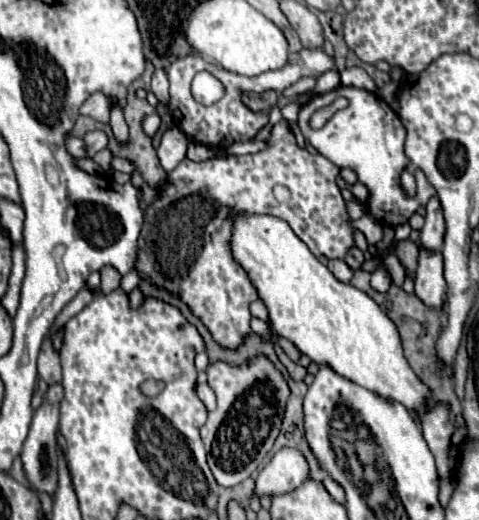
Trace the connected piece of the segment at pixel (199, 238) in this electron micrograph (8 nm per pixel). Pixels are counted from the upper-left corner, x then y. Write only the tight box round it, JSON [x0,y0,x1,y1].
[136,121,354,349]

